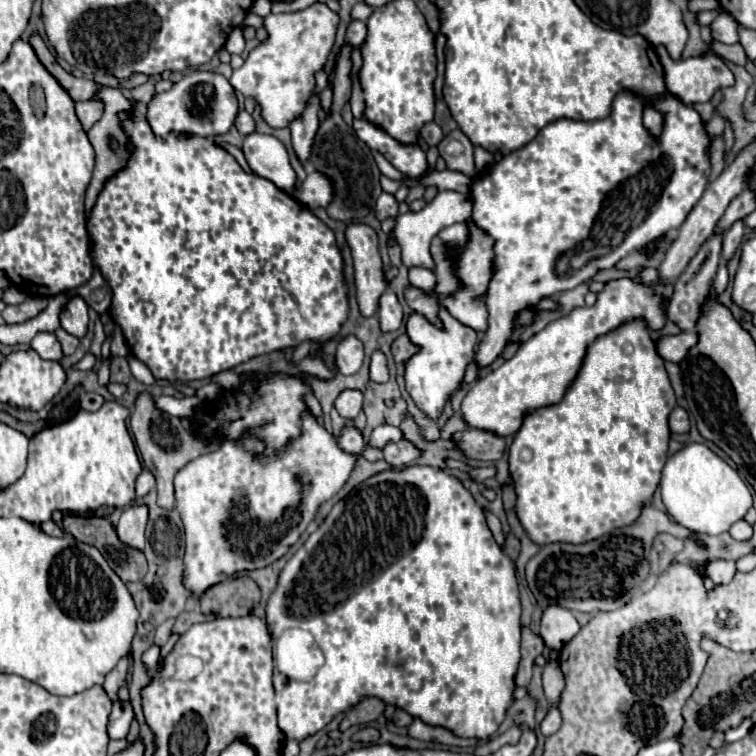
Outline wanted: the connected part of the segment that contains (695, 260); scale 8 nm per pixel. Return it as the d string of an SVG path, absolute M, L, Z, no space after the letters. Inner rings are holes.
M714 233L708 241L704 241L704 245L698 249L696 257L692 257L692 261L688 263L684 273L674 283L674 295L672 295L670 305L668 305L668 319L674 321L682 331L696 331L696 323L700 319L702 305L708 297L712 279L714 279L716 269L718 269L720 251L722 251L722 233Z

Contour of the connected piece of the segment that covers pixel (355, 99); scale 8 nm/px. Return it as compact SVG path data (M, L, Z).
M358 77L352 81L352 95L350 95L350 107L352 107L352 115L354 117L362 117L364 113L364 95L358 83Z

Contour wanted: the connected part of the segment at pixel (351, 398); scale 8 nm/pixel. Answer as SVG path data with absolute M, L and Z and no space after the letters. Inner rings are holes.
M348 389L348 391L340 393L340 397L336 399L334 407L336 407L336 411L338 411L340 417L344 417L344 419L350 421L362 409L362 393L360 391L354 391L354 389Z

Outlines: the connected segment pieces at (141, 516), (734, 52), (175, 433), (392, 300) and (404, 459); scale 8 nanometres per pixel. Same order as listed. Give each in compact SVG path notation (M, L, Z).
M130 505L128 509L124 509L124 513L116 525L116 533L118 533L120 541L124 541L124 545L128 545L128 547L144 549L146 521L148 521L148 509L144 505L142 507Z
M714 41L712 49L714 49L722 59L726 59L726 61L732 61L732 63L736 63L736 65L744 65L744 63L746 63L744 49L742 49L740 43L736 43L736 45L724 45L724 43L720 43L720 41Z
M142 393L136 399L134 411L130 415L130 427L132 427L132 433L134 433L136 445L138 445L140 453L142 453L144 467L148 471L152 471L152 475L156 477L158 505L162 509L172 509L174 507L174 485L172 485L172 479L174 479L176 471L182 469L192 459L196 459L196 457L200 457L204 453L216 451L222 445L222 441L212 441L212 439L204 439L204 437L198 439L188 429L188 421L178 419L178 417L172 417L172 415L166 415L166 413L160 413L154 407L152 395L148 395L148 393Z
M390 289L380 297L378 319L380 319L382 331L396 331L402 325L402 321L404 321L402 305L398 303L398 297Z
M406 439L398 441L398 443L388 443L388 451L384 451L384 459L392 465L392 467L404 467L414 463L420 457L420 451Z

